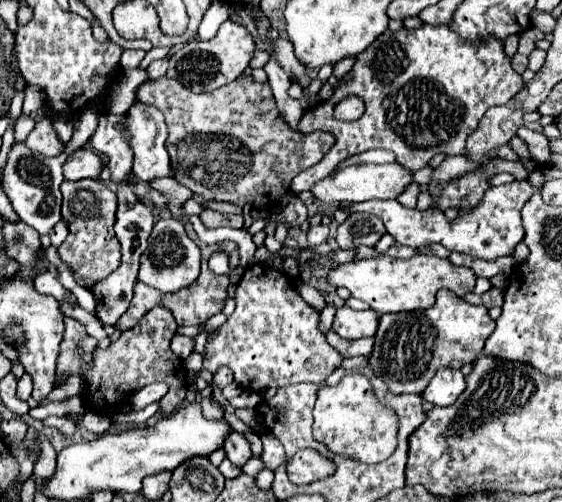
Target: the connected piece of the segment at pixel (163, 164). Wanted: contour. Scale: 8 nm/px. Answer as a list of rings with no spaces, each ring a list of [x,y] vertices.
[[[134,102],[130,106],[130,110],[124,114],[124,120],[120,122],[120,126],[116,126],[116,128],[126,136],[128,144],[130,144],[130,148],[134,152],[134,168],[132,168],[132,172],[140,180],[150,182],[156,176],[172,176],[170,158],[168,158],[168,152],[164,148],[168,130],[166,130],[164,116],[160,114],[158,108],[148,106],[148,104],[142,104],[142,102]]]

